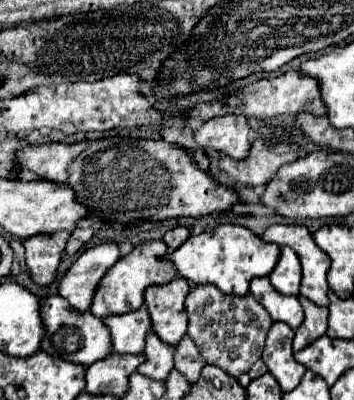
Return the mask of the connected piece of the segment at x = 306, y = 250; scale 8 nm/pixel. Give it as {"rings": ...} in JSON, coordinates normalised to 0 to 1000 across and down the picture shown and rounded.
{"rings":[[[777,560],[760,565],[743,585],[749,605],[777,605],[788,615],[822,615],[856,660],[850,740],[873,745],[895,765],[924,765],[924,675],[929,640],[890,610],[879,580],[862,565],[839,560]]]}

